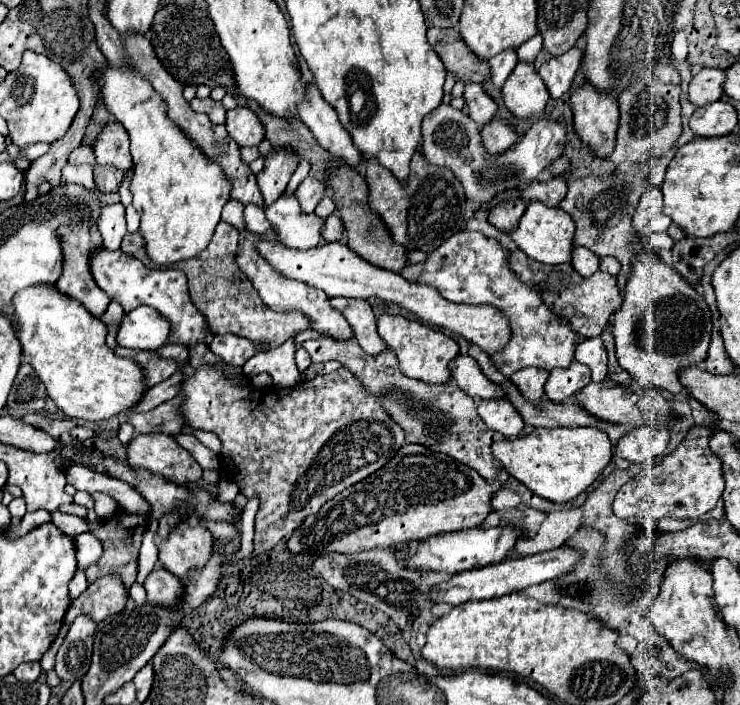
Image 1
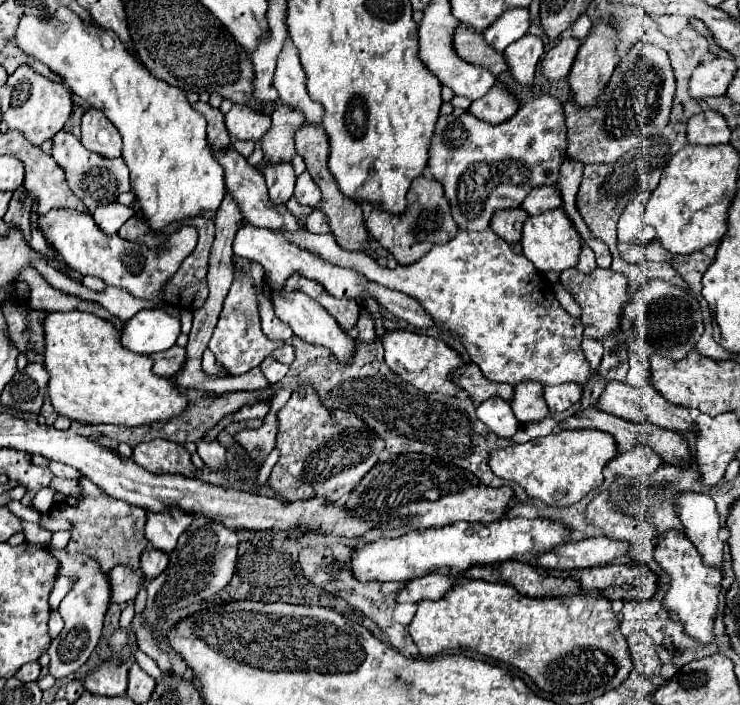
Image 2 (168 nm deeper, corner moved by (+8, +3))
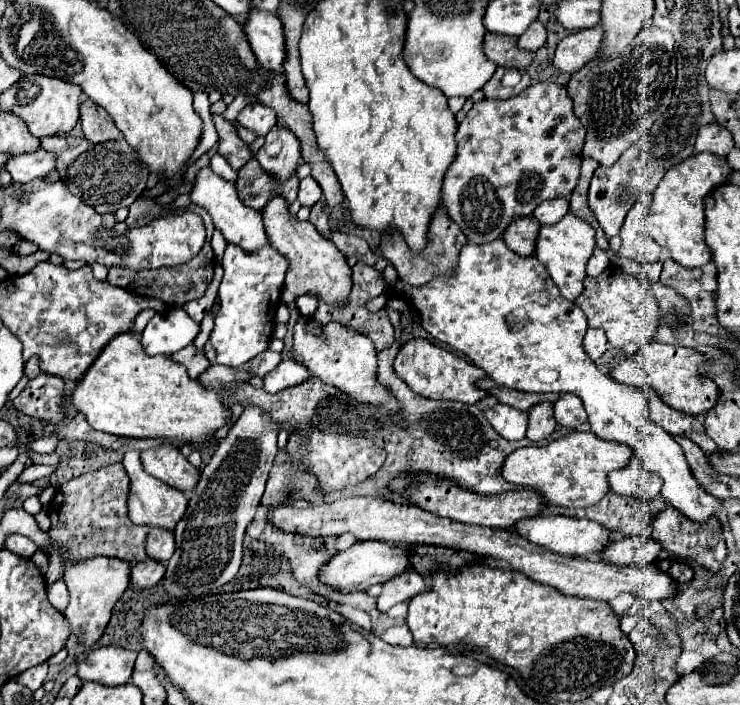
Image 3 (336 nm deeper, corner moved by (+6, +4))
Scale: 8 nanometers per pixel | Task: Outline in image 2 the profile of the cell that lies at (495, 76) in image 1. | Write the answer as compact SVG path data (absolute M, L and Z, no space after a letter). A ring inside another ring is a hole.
M512 7L504 11L490 27L484 29L484 39L496 51L504 51L510 43L524 37L530 29L530 9L528 7Z

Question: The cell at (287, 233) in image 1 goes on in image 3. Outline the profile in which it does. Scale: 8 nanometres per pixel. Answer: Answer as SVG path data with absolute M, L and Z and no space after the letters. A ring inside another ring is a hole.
M274 126L268 132L266 144L258 152L256 160L268 176L284 182L296 174L300 160L300 142L290 130Z

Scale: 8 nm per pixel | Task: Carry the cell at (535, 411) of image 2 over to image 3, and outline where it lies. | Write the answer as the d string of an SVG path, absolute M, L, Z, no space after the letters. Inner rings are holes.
M542 402L528 410L528 432L526 438L542 440L550 436L556 428L556 420L552 416L552 402Z

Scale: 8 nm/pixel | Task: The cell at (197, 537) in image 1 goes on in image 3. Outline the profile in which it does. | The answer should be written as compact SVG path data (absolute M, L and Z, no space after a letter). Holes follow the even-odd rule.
M126 452L122 460L128 476L130 476L130 504L128 504L128 516L134 524L148 526L148 528L164 528L174 530L176 522L184 518L184 510L188 506L188 498L184 492L160 482L158 478L152 478L148 472L144 472L140 464L140 452Z

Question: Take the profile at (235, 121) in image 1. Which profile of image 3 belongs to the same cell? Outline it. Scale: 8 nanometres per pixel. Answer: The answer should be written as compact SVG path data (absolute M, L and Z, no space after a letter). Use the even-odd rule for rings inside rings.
M256 102L256 104L248 104L236 118L238 124L242 124L244 128L252 130L256 136L266 136L272 126L276 126L276 114L272 108Z

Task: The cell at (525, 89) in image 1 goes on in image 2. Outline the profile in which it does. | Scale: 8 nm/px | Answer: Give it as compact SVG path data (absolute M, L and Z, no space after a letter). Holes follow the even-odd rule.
M530 33L506 47L504 55L510 65L510 73L520 85L532 85L534 71L542 53L544 53L544 45L540 37Z

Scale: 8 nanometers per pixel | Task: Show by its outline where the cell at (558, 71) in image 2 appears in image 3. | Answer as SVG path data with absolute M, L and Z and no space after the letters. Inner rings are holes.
M588 28L588 30L574 32L558 42L552 64L560 72L574 74L588 60L598 56L600 44L602 44L602 30L600 28Z

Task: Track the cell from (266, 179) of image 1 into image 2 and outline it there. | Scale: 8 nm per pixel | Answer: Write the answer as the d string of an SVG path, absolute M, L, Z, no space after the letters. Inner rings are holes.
M278 103L272 113L272 129L262 137L264 161L290 161L294 157L294 133L304 125L304 115L296 109Z

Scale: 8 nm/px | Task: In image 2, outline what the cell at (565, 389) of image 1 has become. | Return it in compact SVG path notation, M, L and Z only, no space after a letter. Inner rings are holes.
M562 383L562 387L546 387L544 399L552 413L568 411L582 397L582 389L574 387L574 383Z

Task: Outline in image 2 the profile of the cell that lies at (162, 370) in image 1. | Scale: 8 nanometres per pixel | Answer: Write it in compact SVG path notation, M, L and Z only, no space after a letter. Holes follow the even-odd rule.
M170 347L170 351L162 351L162 355L150 355L154 359L154 373L162 377L174 377L182 371L186 361L186 349L184 347Z

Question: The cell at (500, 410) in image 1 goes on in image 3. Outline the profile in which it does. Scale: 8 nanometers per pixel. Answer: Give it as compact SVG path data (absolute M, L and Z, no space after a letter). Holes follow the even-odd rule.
M496 404L486 410L484 416L492 424L492 428L506 440L522 440L526 434L526 412L514 410L506 404Z

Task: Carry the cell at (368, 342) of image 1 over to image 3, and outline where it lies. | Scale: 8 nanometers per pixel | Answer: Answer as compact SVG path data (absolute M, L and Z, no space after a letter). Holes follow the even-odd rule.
M272 196L268 200L268 204L262 210L262 218L264 218L264 228L266 228L266 234L270 238L270 244L280 254L284 254L284 258L288 258L288 274L286 274L286 282L284 282L284 290L282 290L282 302L292 304L298 296L310 294L320 302L328 302L330 306L346 304L350 288L352 288L352 278L350 278L352 268L346 264L346 258L336 250L336 246L330 240L326 240L324 236L320 236L318 230L314 228L314 224L310 224L308 220L302 222L296 216L292 216L290 210L288 210L288 202L282 196Z

